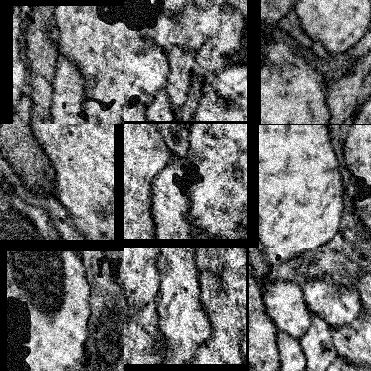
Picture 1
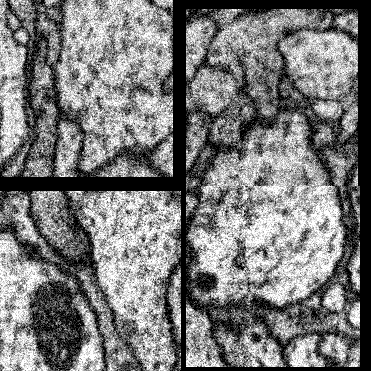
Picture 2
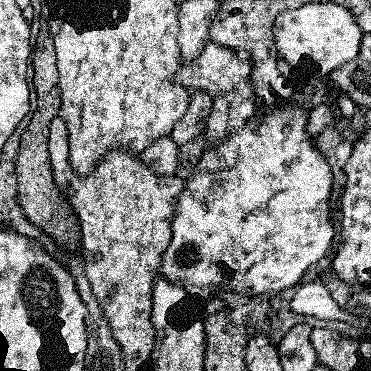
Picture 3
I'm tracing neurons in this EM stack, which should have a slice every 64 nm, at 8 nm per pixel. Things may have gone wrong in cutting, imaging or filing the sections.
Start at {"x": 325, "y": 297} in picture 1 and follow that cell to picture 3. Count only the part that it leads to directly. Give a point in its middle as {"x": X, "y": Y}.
{"x": 343, "y": 356}

